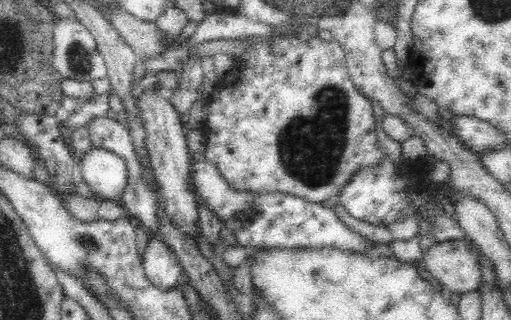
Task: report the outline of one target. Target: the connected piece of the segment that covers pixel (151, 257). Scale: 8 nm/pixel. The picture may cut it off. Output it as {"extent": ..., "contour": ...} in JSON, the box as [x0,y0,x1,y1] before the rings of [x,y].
{"extent":[142,236,182,291],"contour":[[[151,236],[148,239],[142,262],[146,277],[160,291],[168,291],[179,283],[182,264],[170,250],[170,246],[160,241],[158,237]]]}

